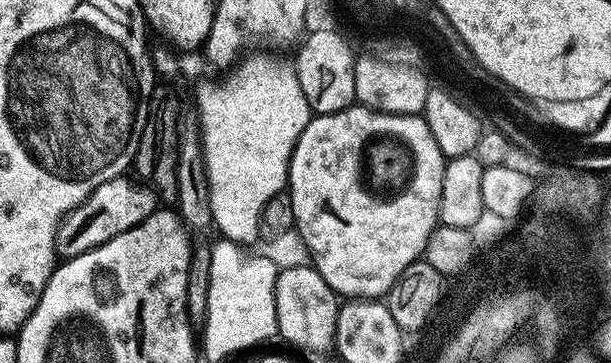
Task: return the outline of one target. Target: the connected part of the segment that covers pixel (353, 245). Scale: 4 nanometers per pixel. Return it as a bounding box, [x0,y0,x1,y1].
[286,106,445,300]

